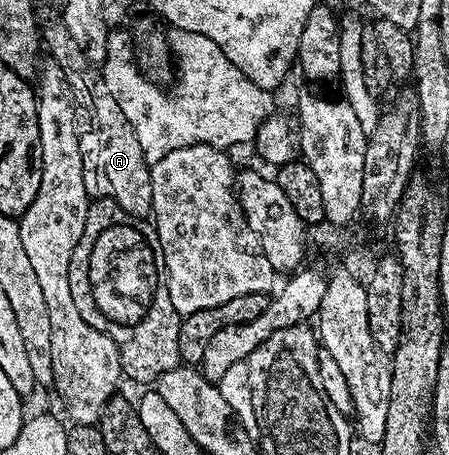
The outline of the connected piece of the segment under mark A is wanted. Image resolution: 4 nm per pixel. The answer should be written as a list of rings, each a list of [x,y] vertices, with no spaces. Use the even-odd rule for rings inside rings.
[[[55,23],[55,25],[44,26],[43,41],[47,49],[49,45],[50,51],[53,52],[52,60],[65,74],[65,79],[73,94],[77,110],[77,133],[81,136],[79,151],[83,159],[85,190],[89,192],[90,198],[106,197],[119,203],[119,207],[123,207],[123,211],[142,219],[148,218],[153,212],[151,175],[149,174],[151,165],[145,160],[143,147],[139,147],[139,139],[135,139],[135,131],[131,131],[131,123],[127,123],[127,115],[123,115],[123,111],[119,111],[119,103],[115,103],[115,95],[111,95],[104,76],[99,72],[98,66],[88,61],[87,55],[79,49],[79,45],[75,43],[75,39],[63,24]]]

